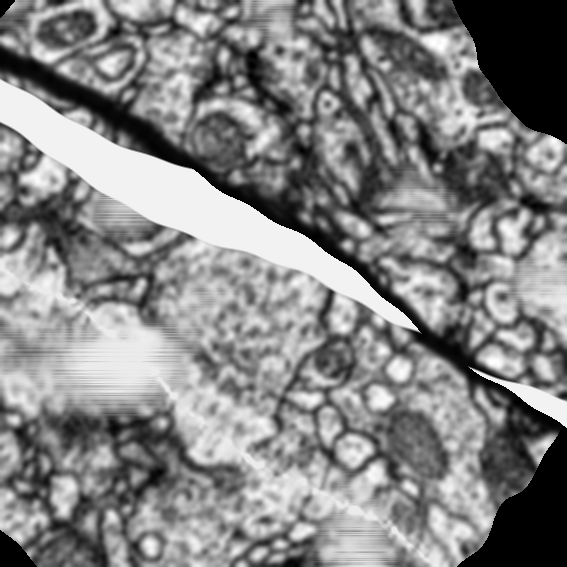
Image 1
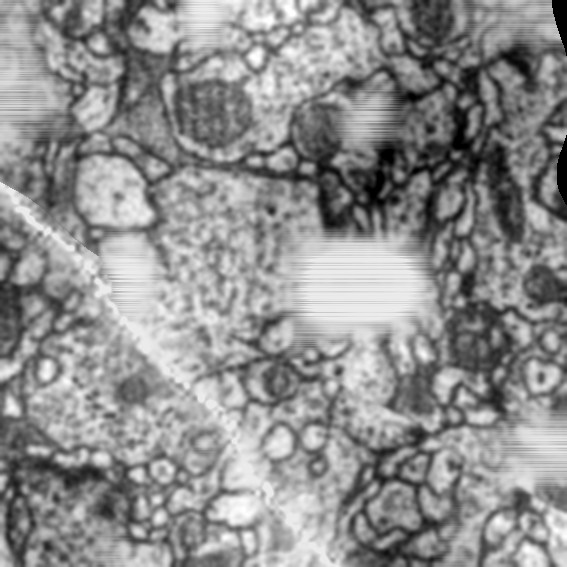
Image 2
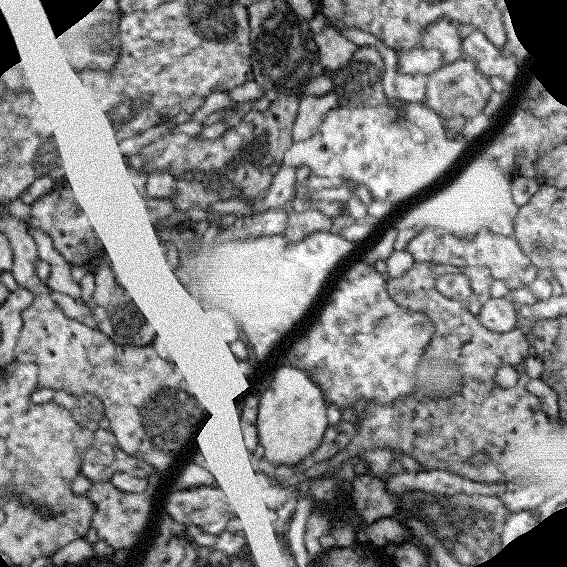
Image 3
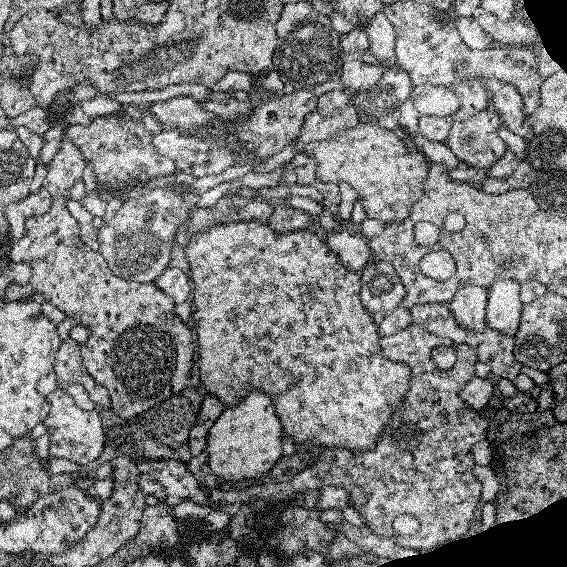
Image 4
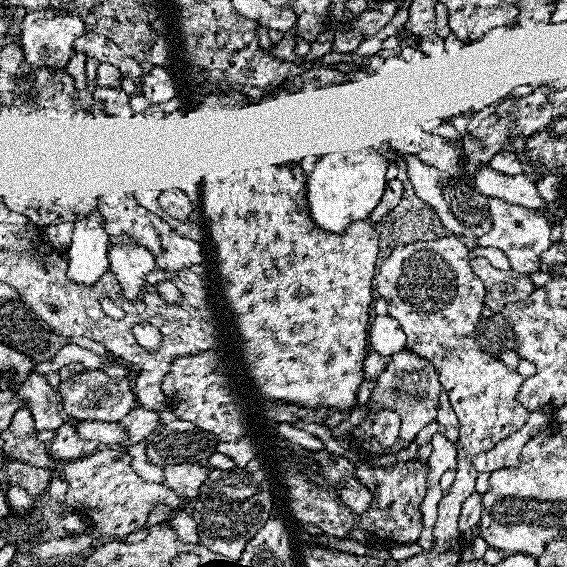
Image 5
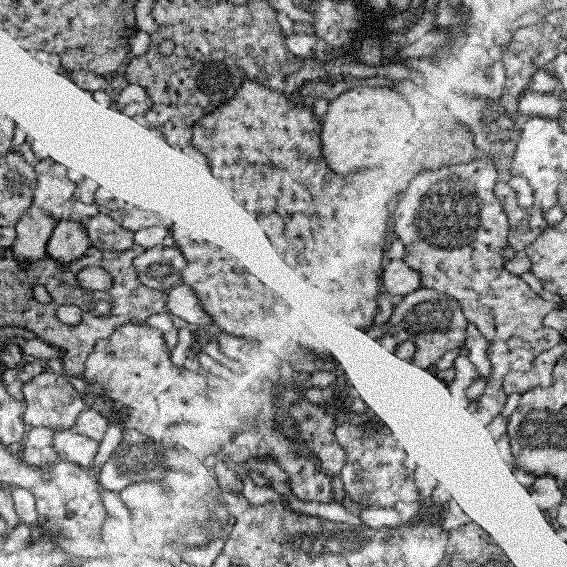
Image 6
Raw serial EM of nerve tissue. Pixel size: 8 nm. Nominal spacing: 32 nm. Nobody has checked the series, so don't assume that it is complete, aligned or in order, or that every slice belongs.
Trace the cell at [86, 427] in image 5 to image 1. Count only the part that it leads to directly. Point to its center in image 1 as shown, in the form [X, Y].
[500, 300]

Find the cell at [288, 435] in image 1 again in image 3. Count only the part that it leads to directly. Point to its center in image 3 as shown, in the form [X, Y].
[459, 411]

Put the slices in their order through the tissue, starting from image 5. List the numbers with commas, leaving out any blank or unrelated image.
5, 3, 6, 4, 2, 1

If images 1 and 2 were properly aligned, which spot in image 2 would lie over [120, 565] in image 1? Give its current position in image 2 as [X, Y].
[16, 361]

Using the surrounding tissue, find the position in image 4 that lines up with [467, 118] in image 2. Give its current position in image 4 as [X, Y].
[96, 112]

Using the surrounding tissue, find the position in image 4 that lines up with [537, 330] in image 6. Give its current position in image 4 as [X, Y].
[34, 259]

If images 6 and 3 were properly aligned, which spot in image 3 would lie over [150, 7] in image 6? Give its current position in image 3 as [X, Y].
[544, 402]

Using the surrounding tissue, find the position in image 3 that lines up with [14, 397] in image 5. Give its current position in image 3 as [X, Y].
[518, 50]

